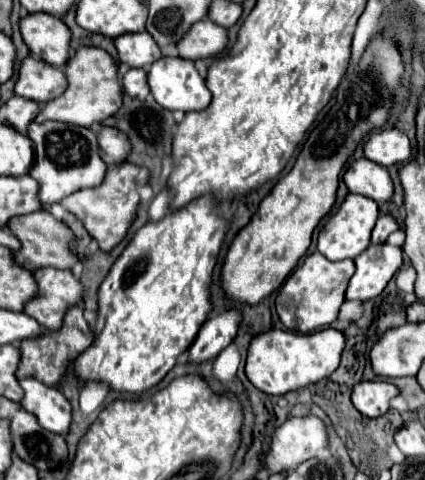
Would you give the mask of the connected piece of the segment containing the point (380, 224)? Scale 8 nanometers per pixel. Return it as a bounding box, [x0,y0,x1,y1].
[371,216,399,244]

